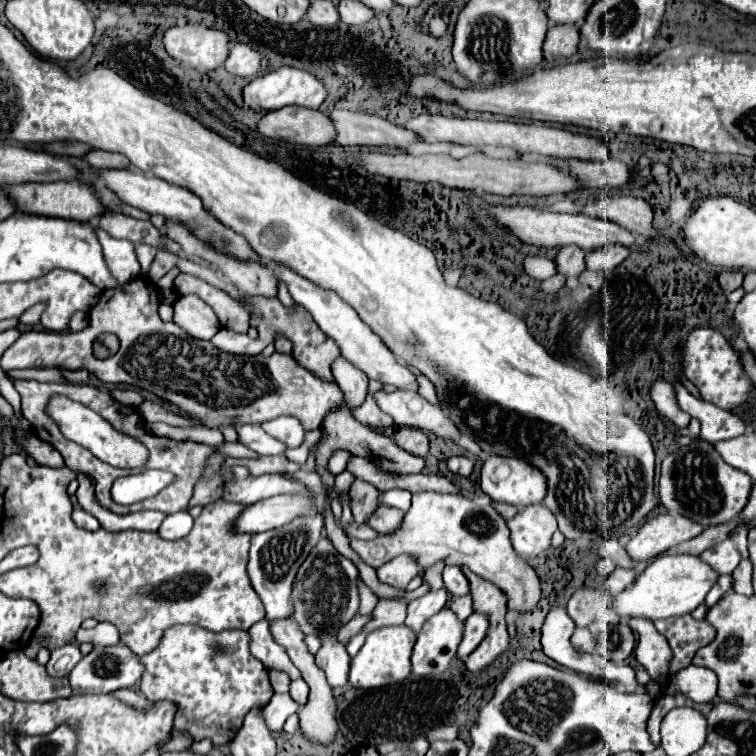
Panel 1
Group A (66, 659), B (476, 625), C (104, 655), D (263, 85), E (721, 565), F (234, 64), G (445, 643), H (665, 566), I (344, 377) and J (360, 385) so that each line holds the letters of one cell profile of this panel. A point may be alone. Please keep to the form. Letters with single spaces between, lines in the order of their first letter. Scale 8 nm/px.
A
B
C
D
E
F
G
H
I J

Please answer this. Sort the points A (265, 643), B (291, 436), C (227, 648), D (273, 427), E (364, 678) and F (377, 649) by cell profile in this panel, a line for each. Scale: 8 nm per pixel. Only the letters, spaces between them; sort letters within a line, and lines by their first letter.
A
B D
C
E F

